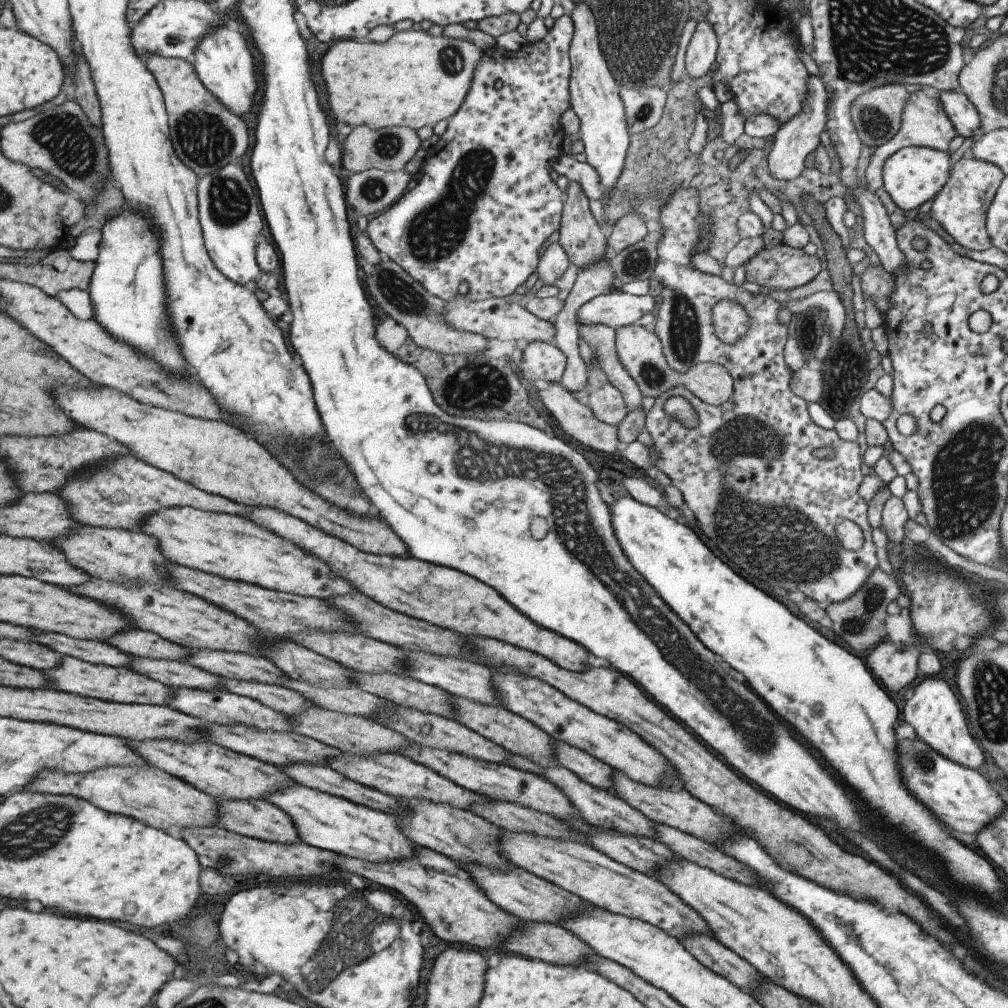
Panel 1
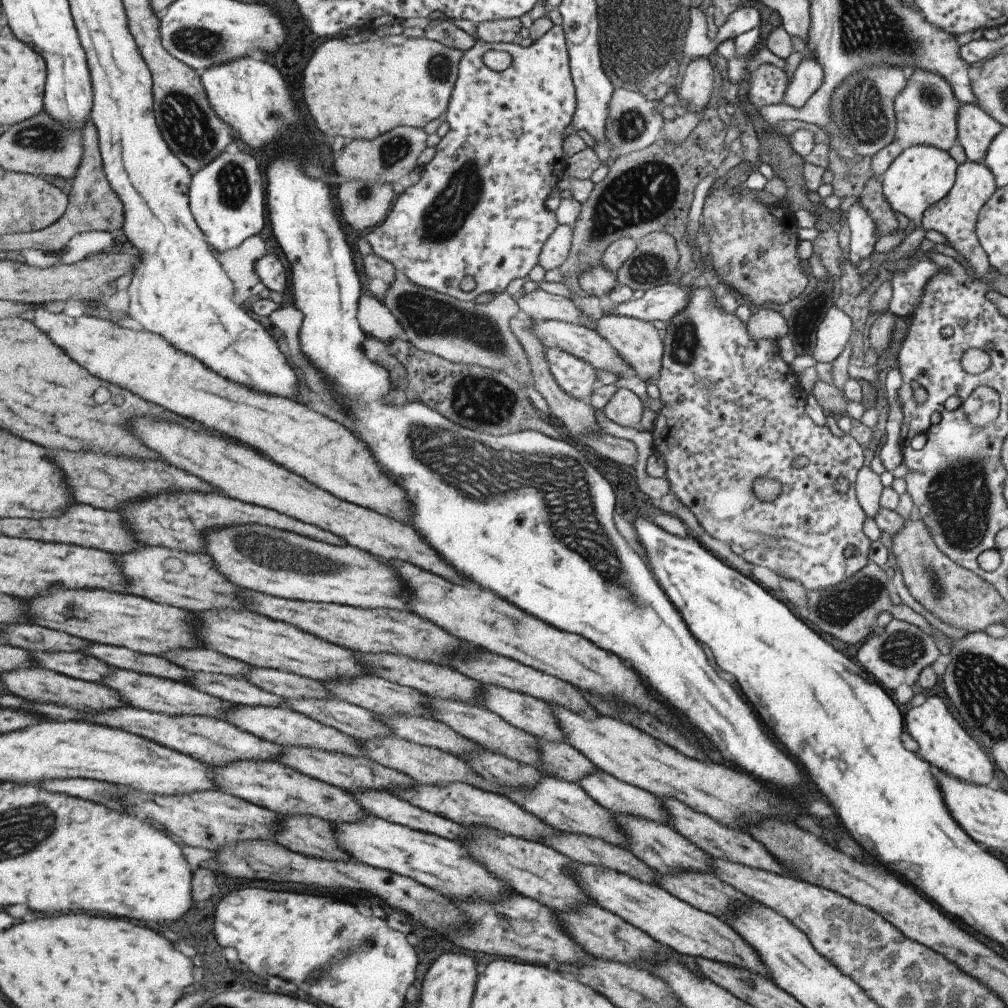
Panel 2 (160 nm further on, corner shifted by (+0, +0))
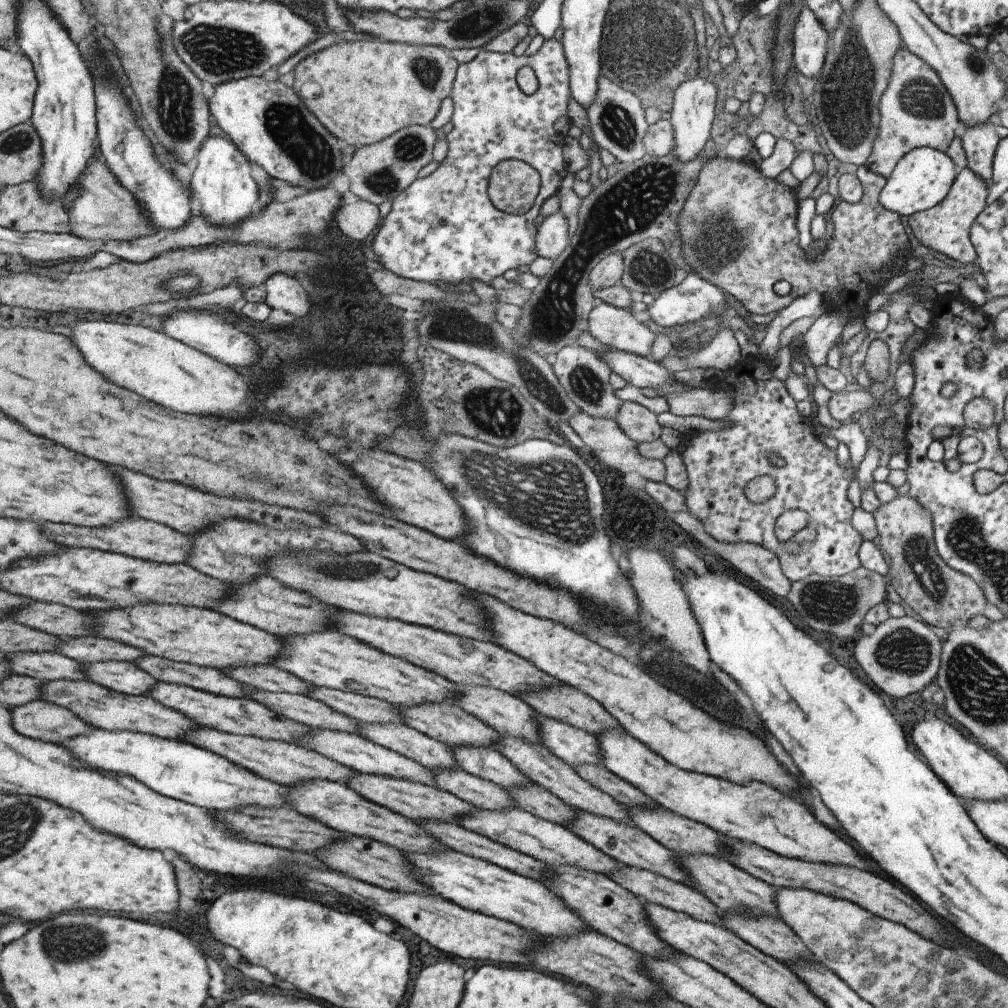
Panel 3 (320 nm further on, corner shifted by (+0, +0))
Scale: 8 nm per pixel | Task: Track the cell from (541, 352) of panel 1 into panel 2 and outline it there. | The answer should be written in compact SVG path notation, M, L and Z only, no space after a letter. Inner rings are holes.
M559 348L544 350L547 368L562 392L584 402L595 402L593 391L597 388L595 369L587 362L571 356Z

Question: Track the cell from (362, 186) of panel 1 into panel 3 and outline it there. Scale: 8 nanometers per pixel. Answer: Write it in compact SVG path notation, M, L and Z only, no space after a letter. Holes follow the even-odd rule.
M350 196L343 204L339 204L333 218L337 229L347 238L362 242L377 226L379 210L371 202Z

